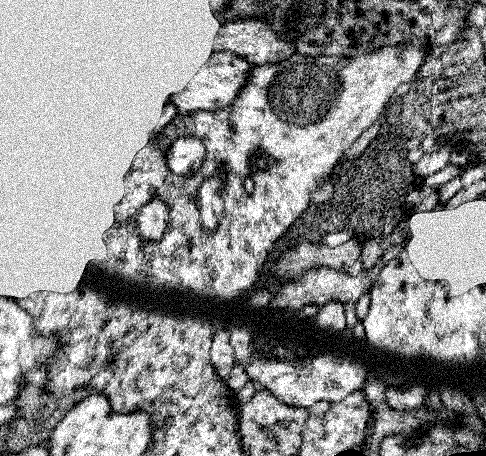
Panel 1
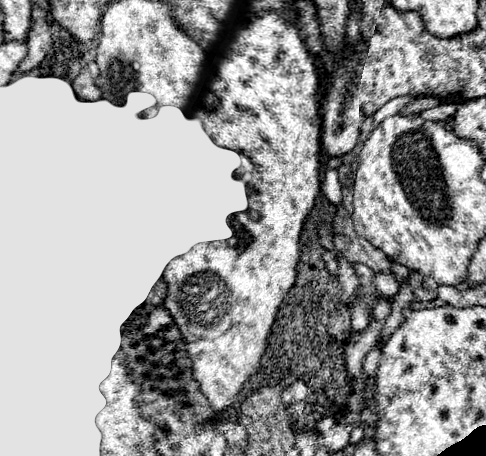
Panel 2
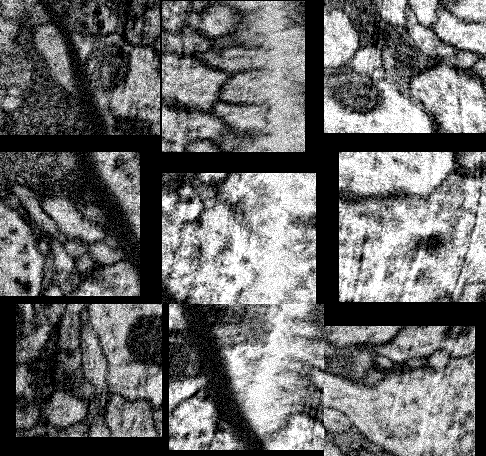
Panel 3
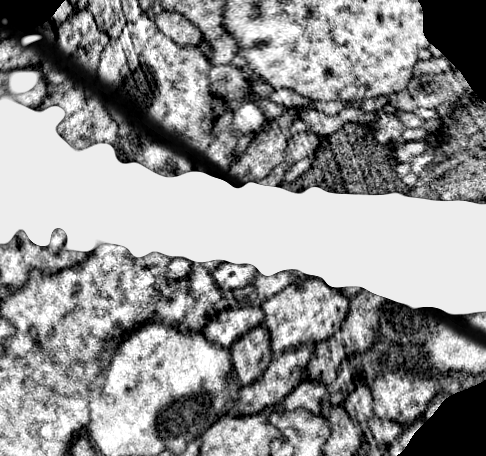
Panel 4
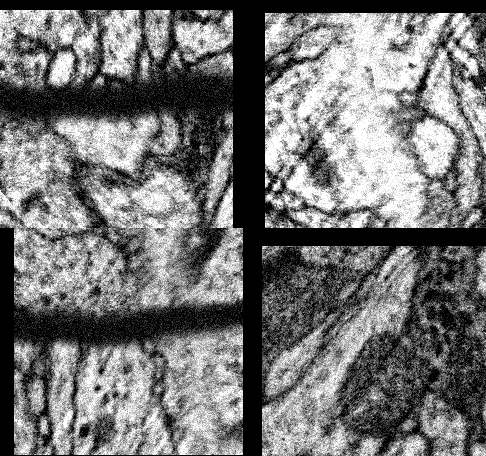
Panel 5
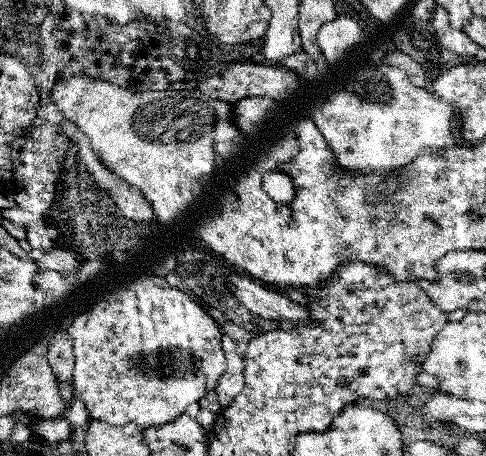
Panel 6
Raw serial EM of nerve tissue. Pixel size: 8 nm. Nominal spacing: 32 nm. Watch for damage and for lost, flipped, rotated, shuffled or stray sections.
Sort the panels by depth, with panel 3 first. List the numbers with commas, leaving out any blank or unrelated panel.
3, 2, 4, 1, 6, 5

